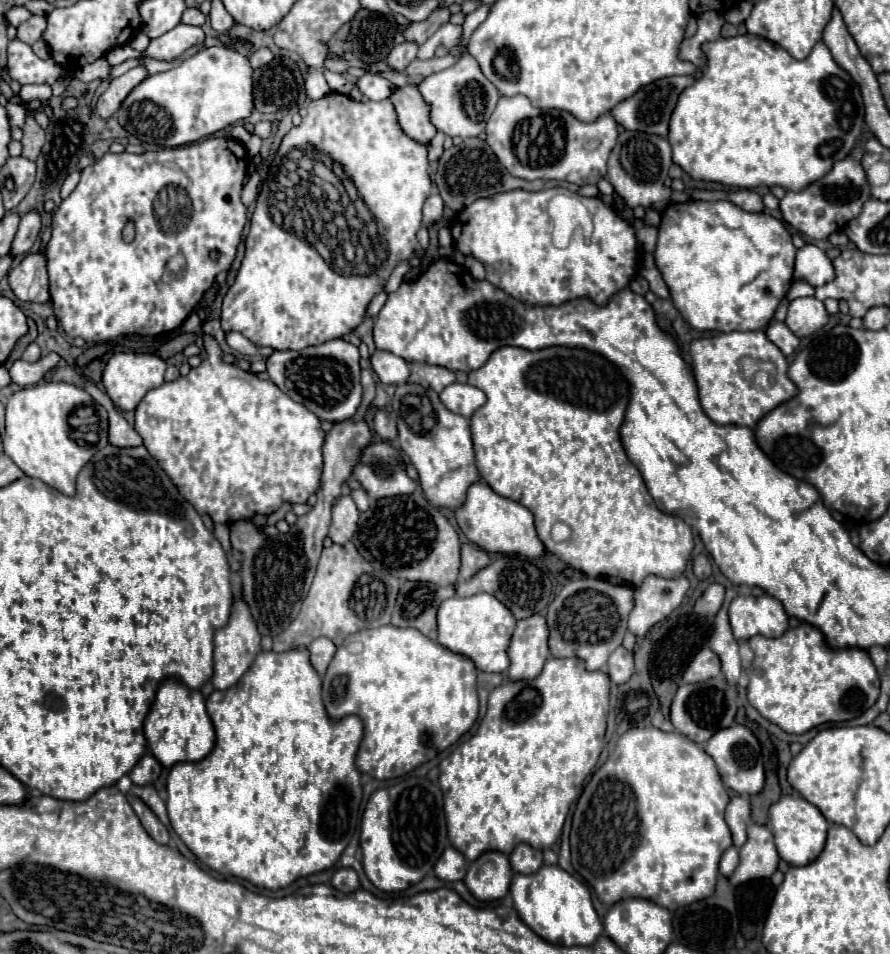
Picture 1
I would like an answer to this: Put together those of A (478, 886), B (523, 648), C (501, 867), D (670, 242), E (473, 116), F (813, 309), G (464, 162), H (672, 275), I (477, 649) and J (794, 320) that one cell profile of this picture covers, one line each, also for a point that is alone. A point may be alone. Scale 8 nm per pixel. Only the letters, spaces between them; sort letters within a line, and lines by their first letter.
A C
B
D H
E
F J
G
I

